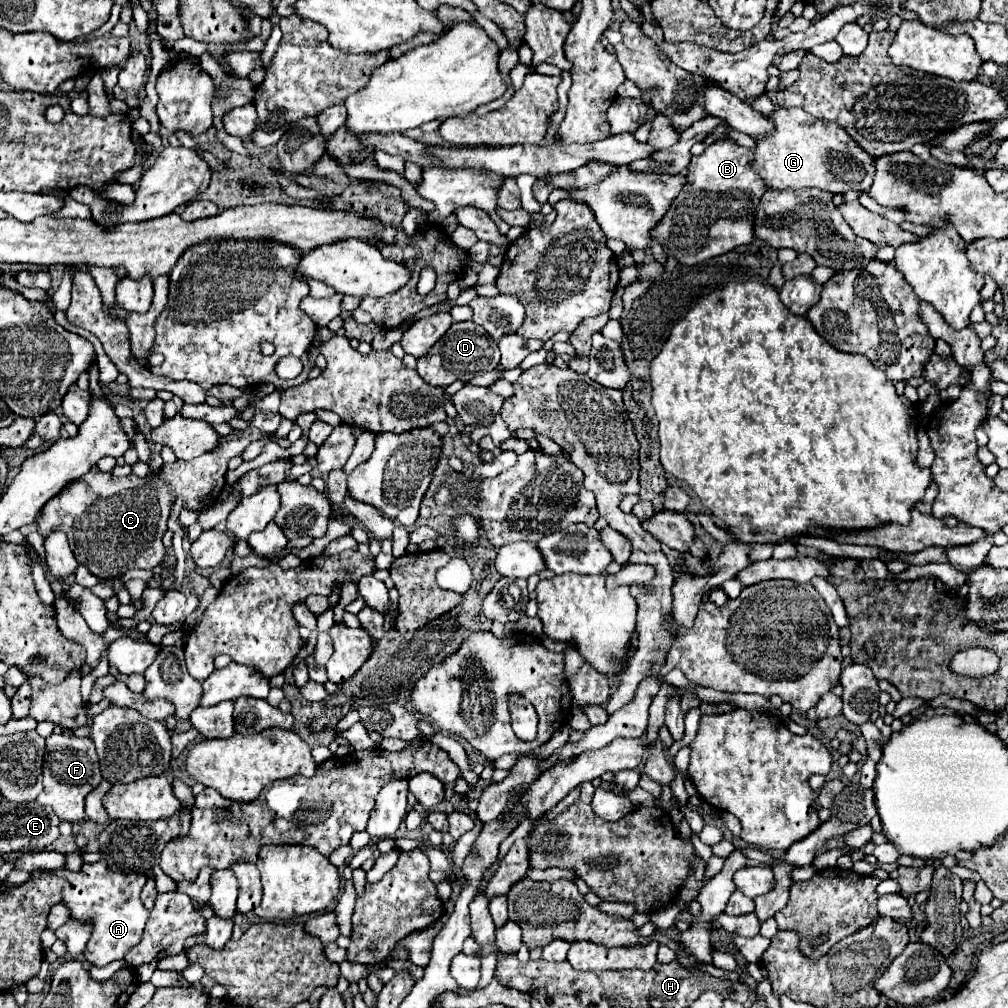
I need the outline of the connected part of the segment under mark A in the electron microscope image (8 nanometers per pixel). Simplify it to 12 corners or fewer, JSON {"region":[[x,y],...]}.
{"region":[[104,860],[58,868],[70,918],[92,926],[90,964],[120,960],[150,916],[144,874]]}

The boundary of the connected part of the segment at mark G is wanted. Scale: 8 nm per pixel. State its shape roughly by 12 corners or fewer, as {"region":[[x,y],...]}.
{"region":[[778,108],[768,188],[868,190],[876,158],[840,124]]}

